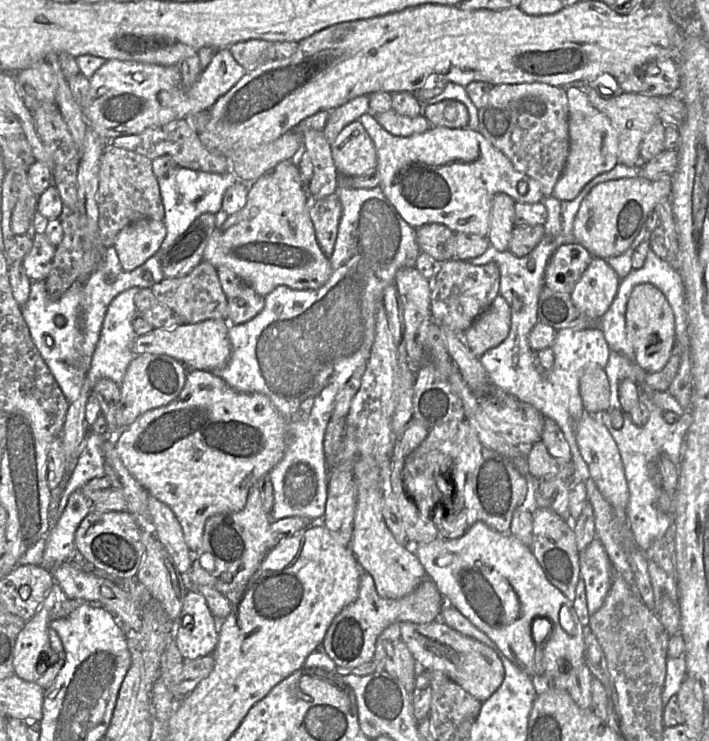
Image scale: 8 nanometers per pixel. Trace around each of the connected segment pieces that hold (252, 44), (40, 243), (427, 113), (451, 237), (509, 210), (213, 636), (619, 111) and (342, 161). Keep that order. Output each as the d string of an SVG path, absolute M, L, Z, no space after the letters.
M253 39L234 43L228 48L247 72L276 59L276 45L271 41Z
M36 232L31 250L23 259L26 275L32 281L44 281L51 269L56 251L44 232Z
M443 100L435 104L424 104L423 115L431 126L447 128L466 127L469 121L467 107L456 100Z
M439 223L423 225L416 229L416 239L421 252L428 254L439 265L454 258L455 232L447 226Z
M498 193L492 201L488 239L498 251L507 251L514 226L515 201L505 193Z
M188 590L179 621L176 621L176 643L184 659L196 659L212 654L218 643L219 625L207 601L199 592Z
M587 85L582 90L586 92L591 105L609 118L617 132L618 163L628 167L634 167L639 157L640 145L643 138L659 120L660 99L662 97L623 92L616 97L604 99L594 89L587 87Z
M359 120L345 126L330 146L334 165L341 177L358 177L376 171L376 149Z

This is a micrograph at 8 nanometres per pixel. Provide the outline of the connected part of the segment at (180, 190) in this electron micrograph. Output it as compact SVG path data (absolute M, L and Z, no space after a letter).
M179 165L169 169L164 176L157 178L157 180L164 205L164 223L167 231L157 254L161 254L171 247L198 216L207 212L216 214L222 210L225 191L239 181L233 171L210 173L192 170Z

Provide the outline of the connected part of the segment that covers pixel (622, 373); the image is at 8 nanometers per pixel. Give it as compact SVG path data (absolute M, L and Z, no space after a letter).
M615 351L610 352L608 363L604 369L610 385L610 407L617 411L620 410L625 420L631 414L624 412L621 407L618 395L619 385L624 379L631 379L633 381L637 379L640 383L645 383L644 379L647 372L623 354Z

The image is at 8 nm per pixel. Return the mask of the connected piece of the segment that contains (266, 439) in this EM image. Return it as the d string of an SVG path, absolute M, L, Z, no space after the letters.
M187 370L185 385L178 397L171 403L149 410L140 415L134 423L114 436L117 451L123 464L135 480L159 501L166 504L175 514L184 534L189 550L194 553L200 547L206 520L216 514L236 513L241 511L247 501L250 489L257 481L281 461L286 448L285 423L269 398L259 393L241 393L231 388L223 379L211 371Z

